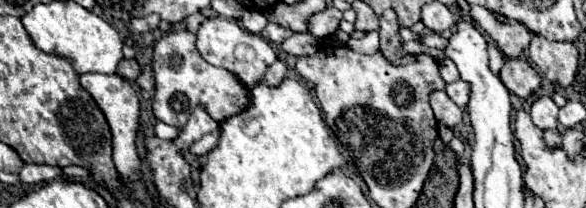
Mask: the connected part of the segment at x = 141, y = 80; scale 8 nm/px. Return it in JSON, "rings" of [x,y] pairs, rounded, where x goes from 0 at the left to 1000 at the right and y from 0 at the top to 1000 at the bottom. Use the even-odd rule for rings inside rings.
{"rings":[[[247,322],[244,351],[232,380],[232,404],[244,428],[244,438],[254,438],[261,447],[261,361],[258,361],[258,322]]]}

